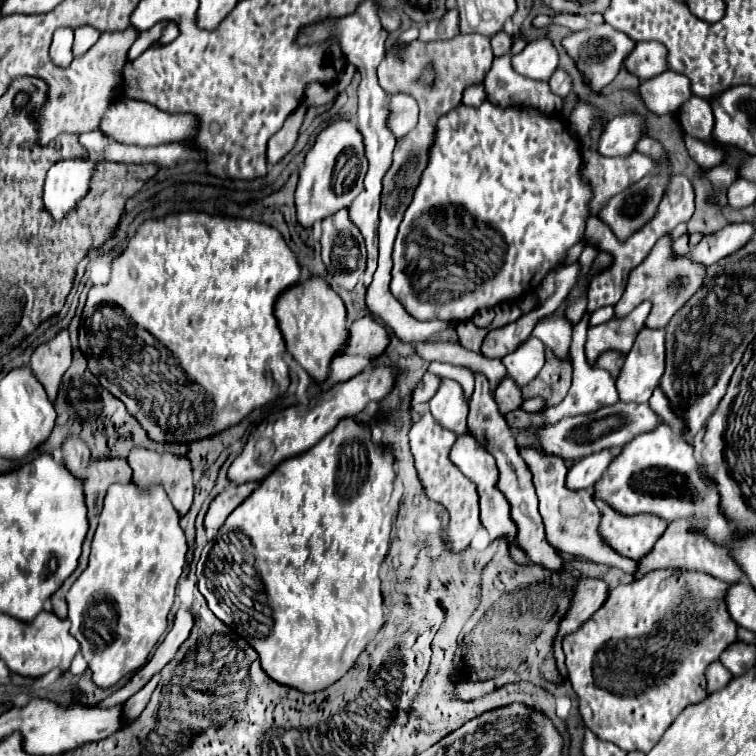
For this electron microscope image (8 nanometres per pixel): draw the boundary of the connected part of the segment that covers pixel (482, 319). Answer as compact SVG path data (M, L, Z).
M482 309L471 320L479 328L488 327L495 317L494 309Z

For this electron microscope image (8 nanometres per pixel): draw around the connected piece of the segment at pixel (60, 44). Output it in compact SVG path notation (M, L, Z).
M57 29L49 49L51 63L57 67L69 67L69 63L73 61L71 45L73 45L73 29Z

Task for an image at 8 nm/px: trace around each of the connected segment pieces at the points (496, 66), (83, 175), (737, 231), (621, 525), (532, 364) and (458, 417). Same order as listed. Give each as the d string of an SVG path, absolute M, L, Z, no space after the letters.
M509 55L495 57L491 71L485 77L487 99L497 105L533 105L543 113L557 114L563 108L563 99L555 97L547 83L519 77L511 69Z
M95 157L89 159L65 159L57 161L45 179L43 201L45 209L59 221L67 211L71 211L79 199L89 189L91 169L95 165Z
M751 221L727 223L717 233L705 235L701 239L701 243L693 249L691 259L705 263L705 265L713 265L715 261L721 261L723 257L727 257L727 255L735 253L737 249L741 249L743 245L747 245L753 229L755 229L755 225Z
M599 505L603 519L599 525L601 537L617 551L631 559L645 557L655 541L667 531L667 521L655 515L623 515L609 505Z
M529 337L513 353L505 355L501 361L507 369L507 375L519 387L525 387L541 371L543 363L545 363L545 347L537 337Z
M443 381L435 397L429 401L431 413L439 425L459 433L469 433L467 413L469 401L457 381Z

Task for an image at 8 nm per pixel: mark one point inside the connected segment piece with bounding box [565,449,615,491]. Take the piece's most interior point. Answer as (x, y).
(583, 474)

